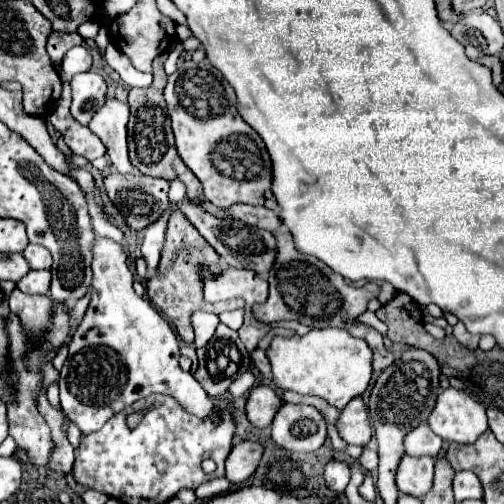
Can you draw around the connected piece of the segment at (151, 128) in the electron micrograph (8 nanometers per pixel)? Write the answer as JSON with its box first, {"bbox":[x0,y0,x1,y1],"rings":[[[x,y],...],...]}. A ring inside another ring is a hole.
{"bbox":[129,53,201,201],"rings":[[[161,53],[161,57],[157,57],[157,61],[153,61],[153,83],[145,89],[131,89],[129,91],[129,107],[131,107],[131,119],[129,119],[129,161],[131,165],[143,173],[143,175],[151,175],[151,177],[163,177],[167,181],[171,181],[173,177],[179,177],[185,187],[187,187],[187,199],[197,201],[201,191],[201,183],[197,177],[193,177],[193,173],[189,171],[189,167],[181,161],[177,149],[175,149],[175,141],[173,141],[173,131],[171,131],[171,119],[167,113],[167,103],[163,99],[163,89],[167,85],[167,75],[163,71],[163,63],[167,59],[169,53]]]}

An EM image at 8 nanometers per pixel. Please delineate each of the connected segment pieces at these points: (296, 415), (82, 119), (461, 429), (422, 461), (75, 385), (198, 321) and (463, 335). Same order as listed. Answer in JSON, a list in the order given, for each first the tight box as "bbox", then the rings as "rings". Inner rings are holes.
[{"bbox":[271,405,327,453],"rings":[[[281,405],[271,429],[279,447],[297,453],[317,451],[327,439],[327,423],[311,405]]]},{"bbox":[71,71,107,125],"rings":[[[87,71],[81,75],[75,75],[71,79],[73,87],[73,103],[71,103],[71,115],[81,123],[89,125],[91,117],[95,115],[97,109],[105,103],[105,93],[107,93],[107,83],[103,77],[95,71]]]},{"bbox":[429,387,487,445],"rings":[[[449,387],[437,397],[429,427],[443,441],[461,445],[475,443],[487,429],[485,407],[465,391]]]},{"bbox":[397,457,433,497],"rings":[[[409,457],[401,459],[397,469],[397,487],[405,495],[423,497],[433,485],[433,459],[431,457]]]},{"bbox":[61,237,219,435],"rings":[[[97,237],[93,245],[93,285],[91,285],[91,305],[85,311],[81,325],[77,327],[71,343],[69,355],[61,369],[61,407],[67,415],[69,423],[75,423],[81,429],[81,435],[89,435],[99,431],[115,413],[133,405],[135,401],[163,393],[173,397],[187,413],[193,413],[199,419],[219,419],[219,411],[213,401],[207,397],[205,389],[197,383],[197,379],[189,371],[181,371],[179,367],[179,339],[173,327],[161,317],[161,313],[143,297],[139,297],[133,289],[133,273],[127,267],[127,255],[123,247],[111,239]]]},{"bbox":[191,311,219,347],"rings":[[[193,311],[191,323],[195,329],[195,347],[203,347],[213,337],[213,333],[219,325],[219,317],[215,313],[207,313],[207,311]]]},{"bbox":[453,321,479,349],"rings":[[[461,321],[453,327],[453,335],[455,335],[455,339],[457,339],[461,345],[465,345],[465,347],[469,347],[469,349],[477,349],[477,345],[479,345],[479,335],[469,333]]]}]

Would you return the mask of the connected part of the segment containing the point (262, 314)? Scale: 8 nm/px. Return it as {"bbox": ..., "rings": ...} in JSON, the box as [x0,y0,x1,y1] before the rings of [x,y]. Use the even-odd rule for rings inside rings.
{"bbox":[255,231,393,371],"rings":[[[275,231],[277,239],[277,255],[275,263],[269,271],[269,299],[263,305],[255,305],[255,317],[265,323],[275,321],[287,321],[295,319],[309,327],[345,327],[355,337],[363,337],[369,347],[373,349],[373,369],[383,371],[393,363],[393,353],[385,349],[381,333],[355,323],[355,319],[367,311],[367,303],[371,299],[377,299],[379,295],[379,283],[369,281],[363,287],[347,285],[347,281],[333,273],[323,261],[317,261],[317,257],[299,253],[293,235],[289,231]]]}

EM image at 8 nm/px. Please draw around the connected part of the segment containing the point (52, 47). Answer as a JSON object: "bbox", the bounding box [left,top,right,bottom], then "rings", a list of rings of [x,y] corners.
{"bbox":[46,33,83,67],"rings":[[[51,33],[47,41],[46,49],[53,61],[55,67],[61,65],[61,59],[63,55],[75,47],[75,45],[81,45],[83,43],[83,37],[79,33]]]}

